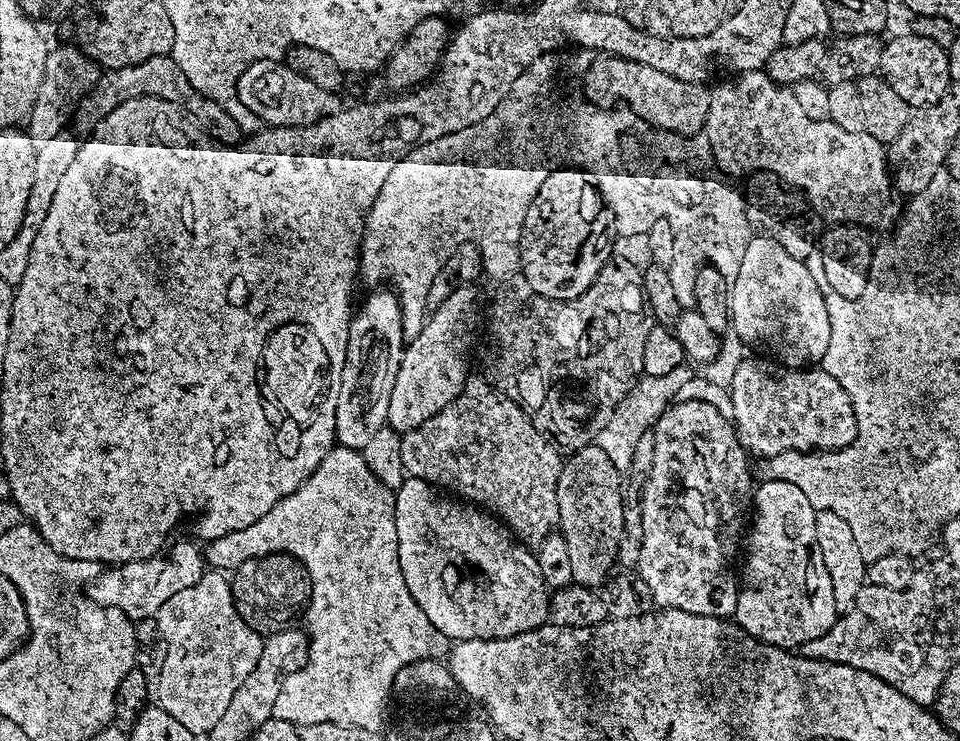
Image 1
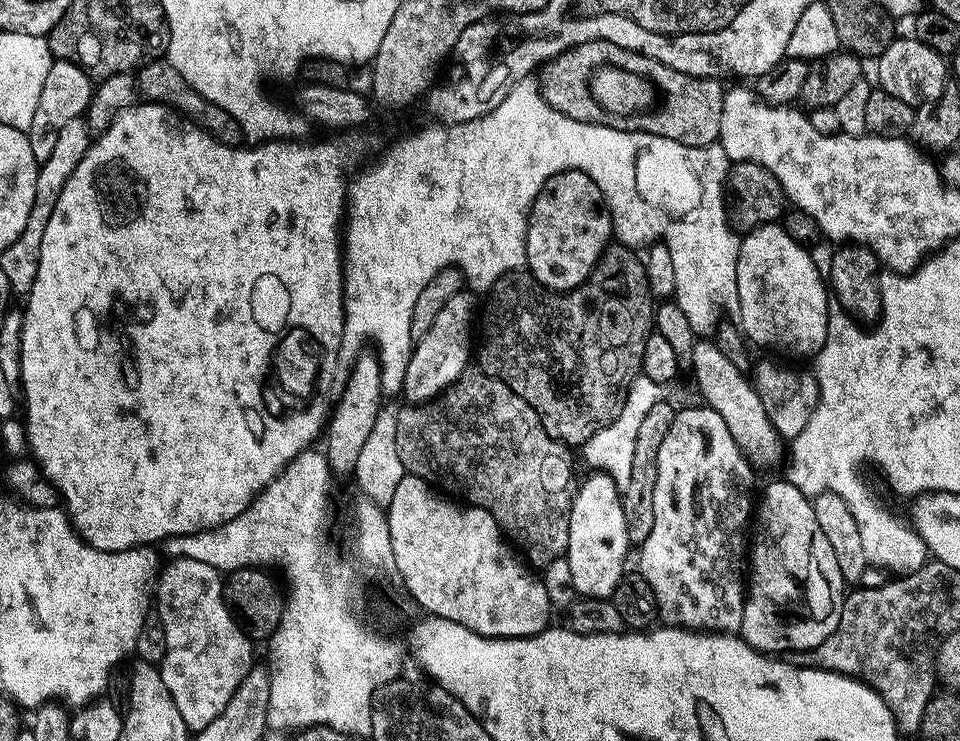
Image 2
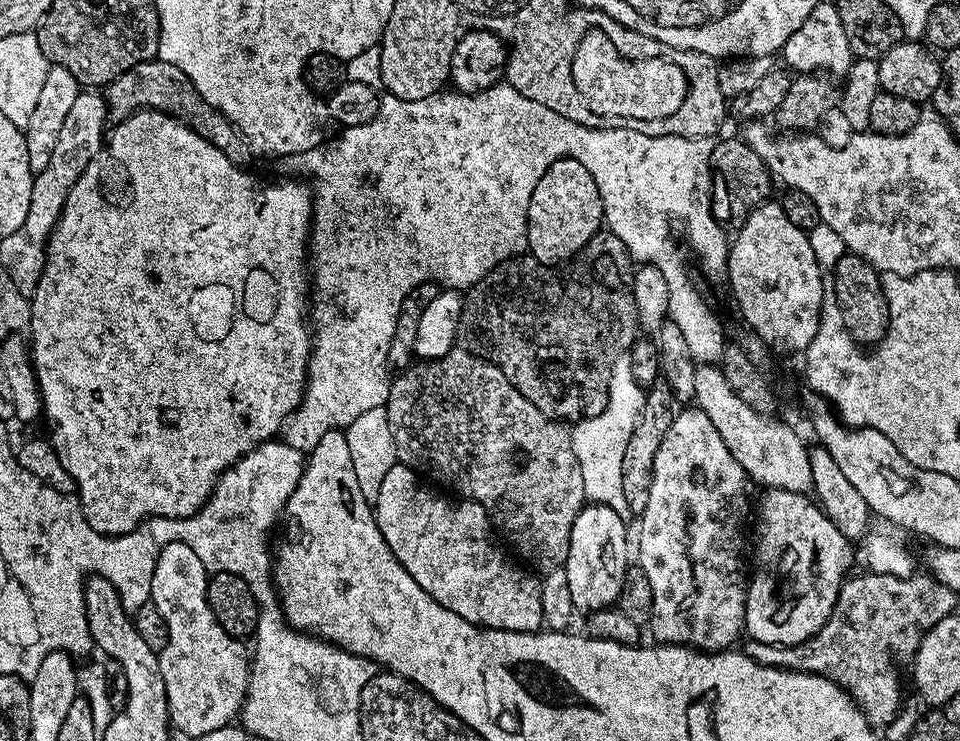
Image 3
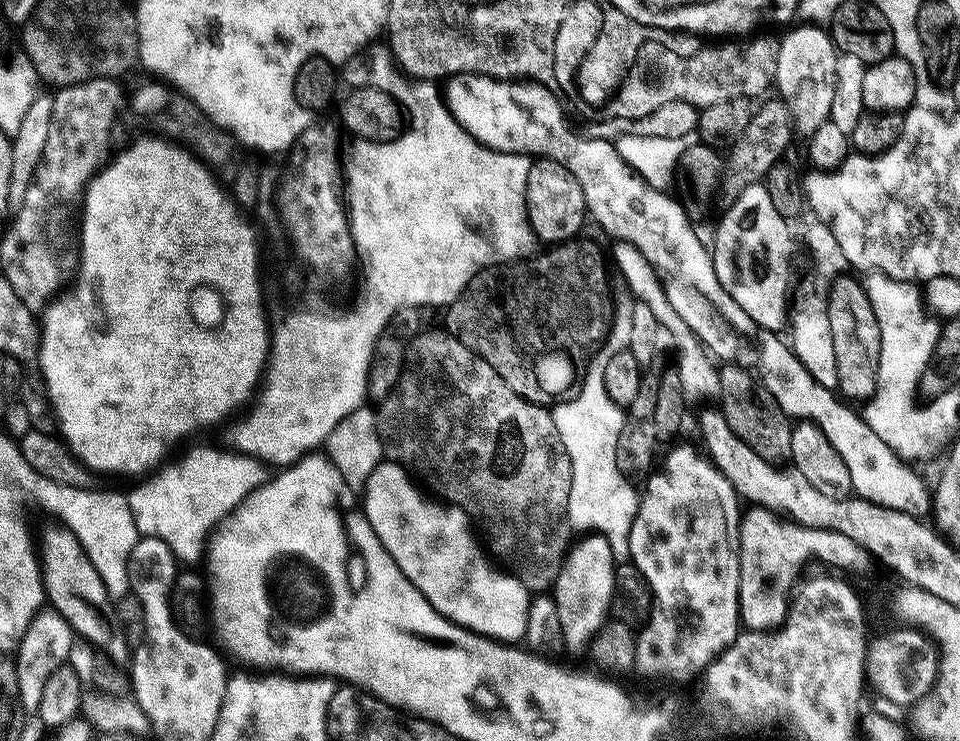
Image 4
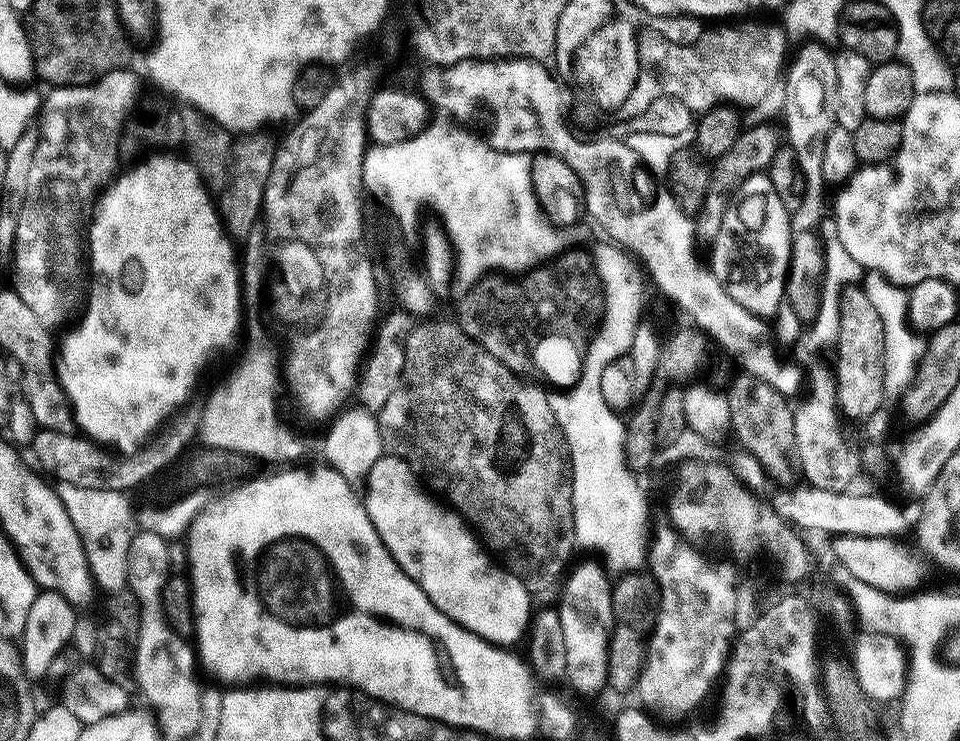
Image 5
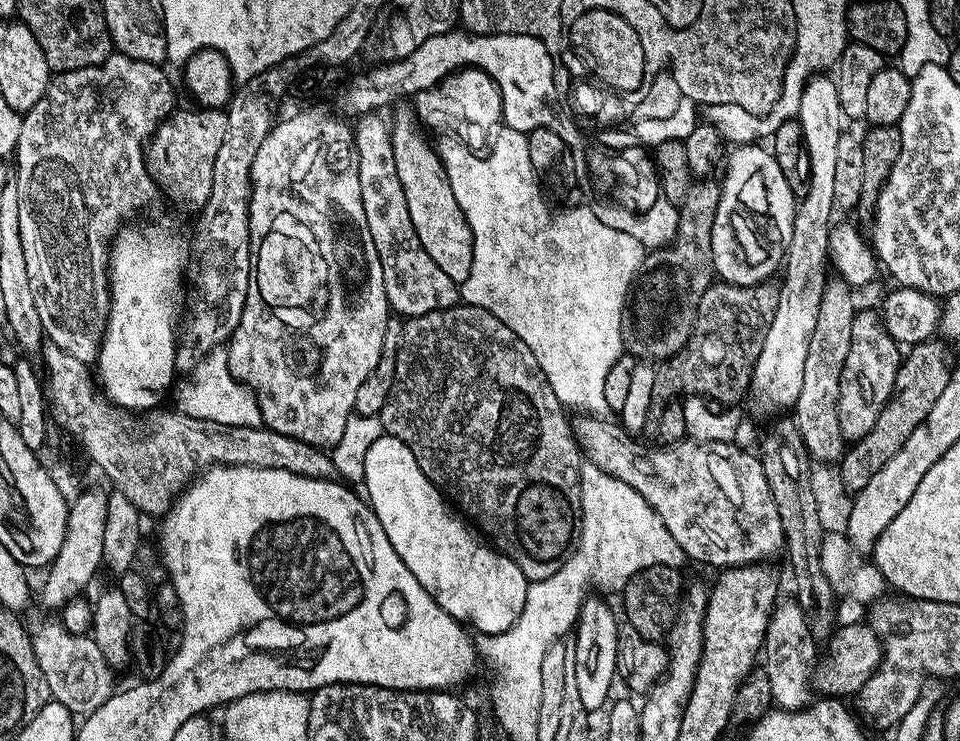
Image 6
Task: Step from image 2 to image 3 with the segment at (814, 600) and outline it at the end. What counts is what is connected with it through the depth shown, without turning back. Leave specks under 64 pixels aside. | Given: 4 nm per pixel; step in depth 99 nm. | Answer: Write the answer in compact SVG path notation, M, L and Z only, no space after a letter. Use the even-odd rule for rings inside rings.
M770 488L763 494L765 496L758 500L760 521L756 524L756 569L753 572L751 569L746 584L744 627L753 641L795 648L797 644L805 644L809 638L816 636L830 618L840 588L849 575L854 544L843 536L819 503L808 501L805 493Z

